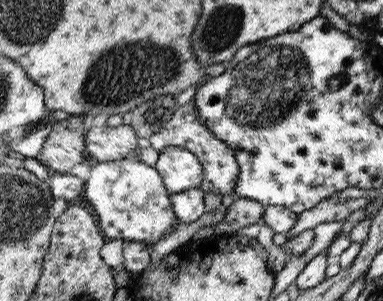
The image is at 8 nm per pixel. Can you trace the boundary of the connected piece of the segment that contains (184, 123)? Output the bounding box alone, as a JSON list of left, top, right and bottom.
[149,101,241,198]

